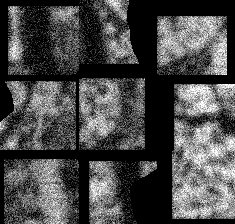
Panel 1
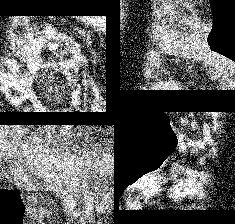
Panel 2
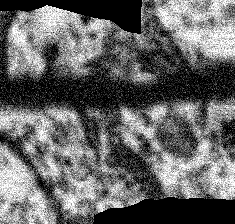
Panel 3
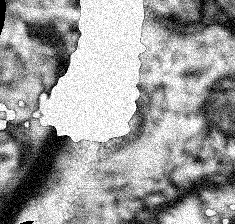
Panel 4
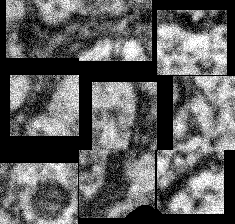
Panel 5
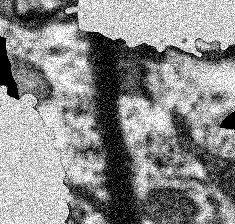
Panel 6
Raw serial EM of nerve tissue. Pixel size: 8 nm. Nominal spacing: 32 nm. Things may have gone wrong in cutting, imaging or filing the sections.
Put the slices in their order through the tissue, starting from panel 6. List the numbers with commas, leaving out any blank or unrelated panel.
6, 1, 2, 5, 3, 4

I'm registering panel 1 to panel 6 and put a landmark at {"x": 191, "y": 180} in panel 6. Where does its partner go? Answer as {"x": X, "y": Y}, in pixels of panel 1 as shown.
{"x": 46, "y": 107}

